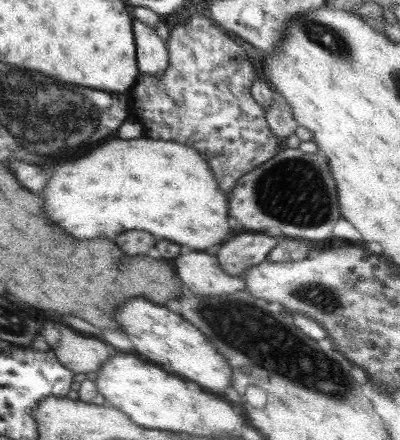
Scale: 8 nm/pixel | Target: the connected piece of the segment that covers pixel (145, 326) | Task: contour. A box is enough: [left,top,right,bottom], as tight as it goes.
[115,299,232,395]

